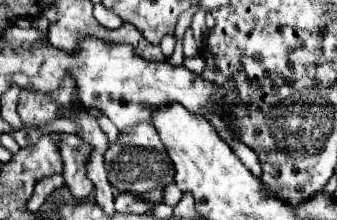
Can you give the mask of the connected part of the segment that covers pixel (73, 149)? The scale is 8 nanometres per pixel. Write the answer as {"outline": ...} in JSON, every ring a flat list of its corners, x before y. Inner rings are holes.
{"outline":[[64,134,60,142,64,158,64,184,70,188,72,196,86,198,92,194,92,182,86,176,86,164,92,154,92,146,76,134]]}

